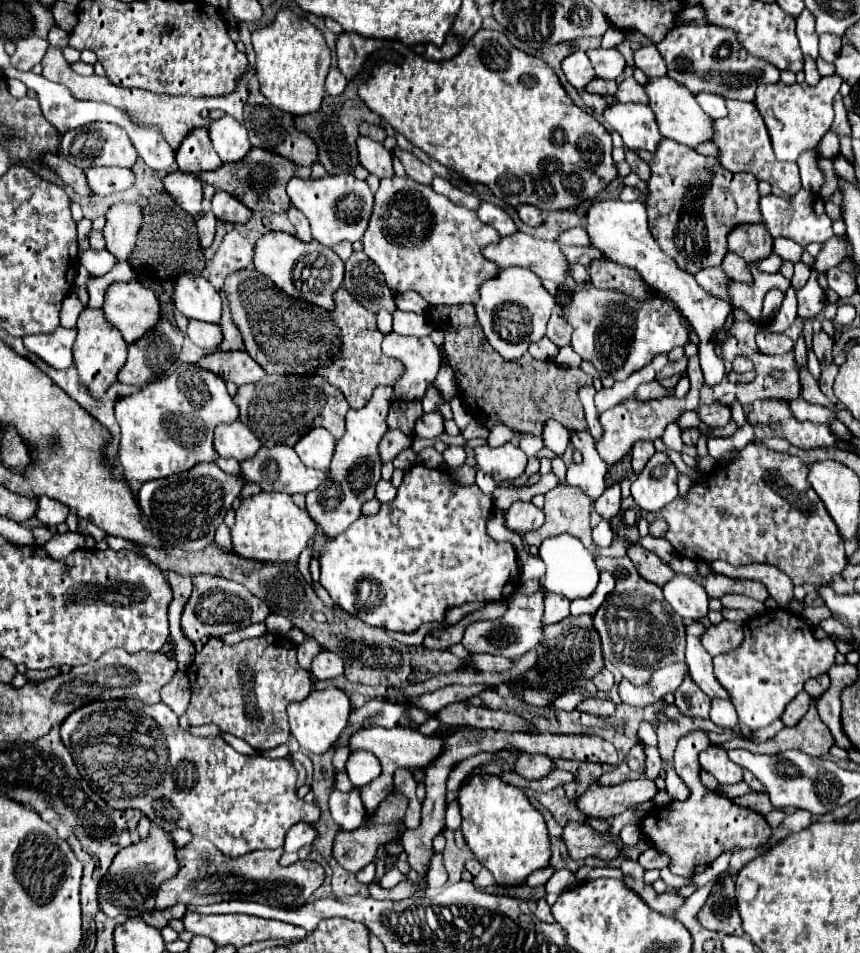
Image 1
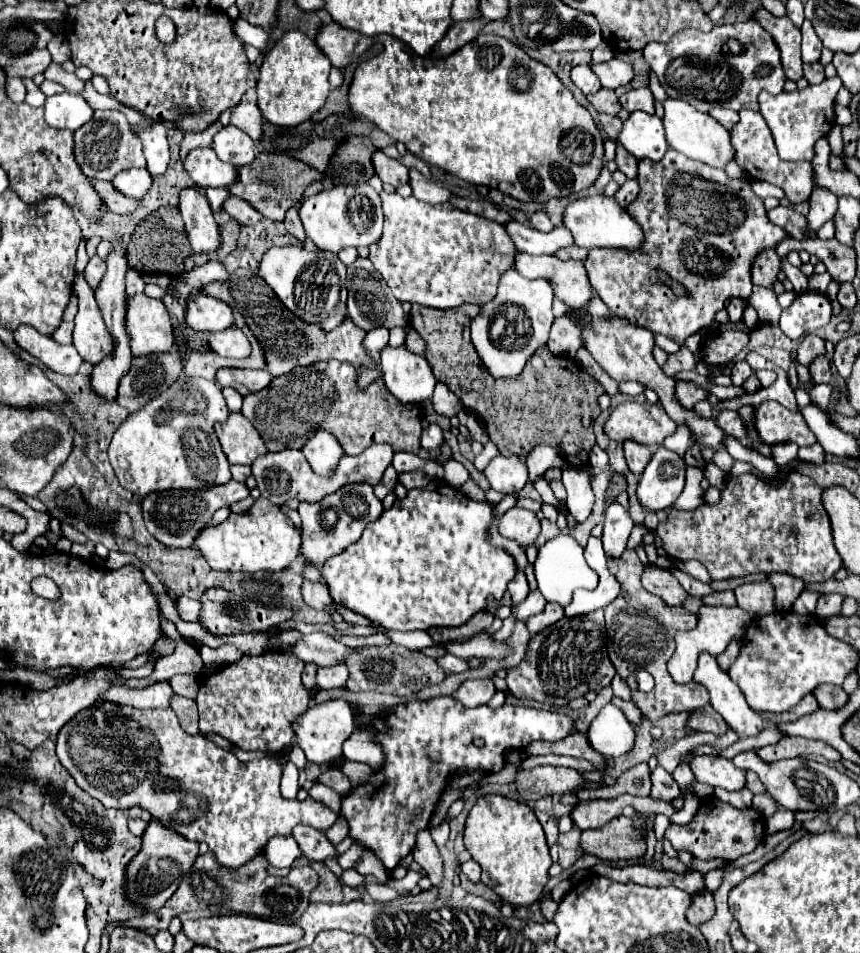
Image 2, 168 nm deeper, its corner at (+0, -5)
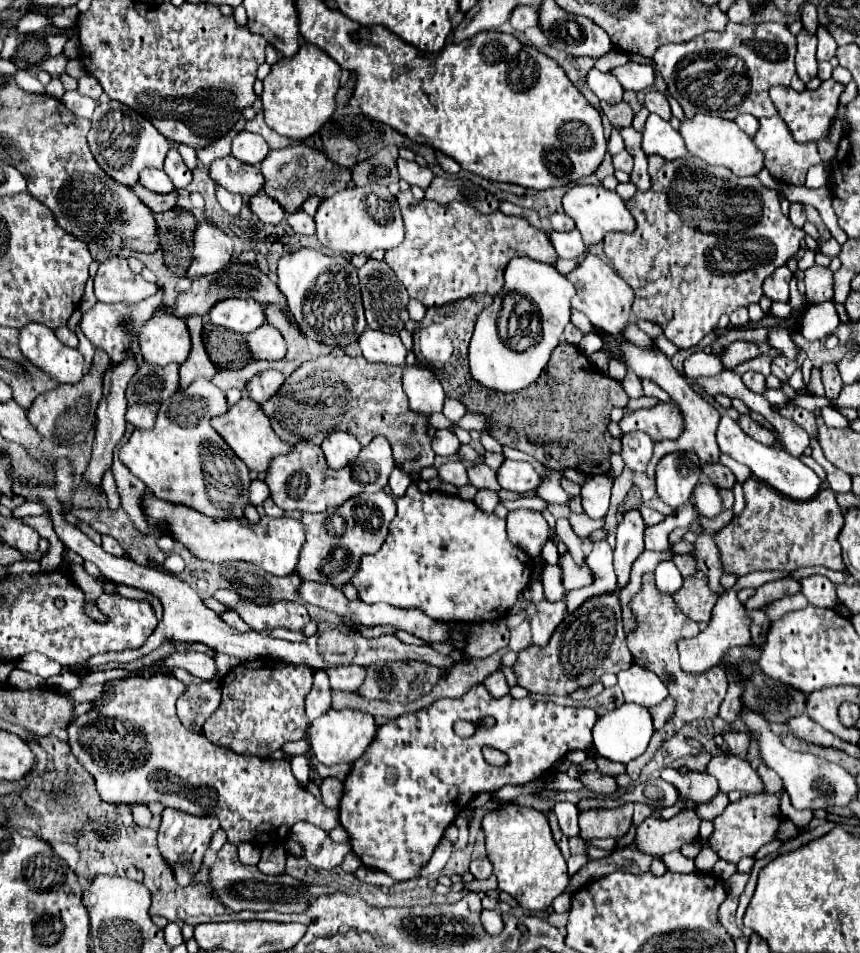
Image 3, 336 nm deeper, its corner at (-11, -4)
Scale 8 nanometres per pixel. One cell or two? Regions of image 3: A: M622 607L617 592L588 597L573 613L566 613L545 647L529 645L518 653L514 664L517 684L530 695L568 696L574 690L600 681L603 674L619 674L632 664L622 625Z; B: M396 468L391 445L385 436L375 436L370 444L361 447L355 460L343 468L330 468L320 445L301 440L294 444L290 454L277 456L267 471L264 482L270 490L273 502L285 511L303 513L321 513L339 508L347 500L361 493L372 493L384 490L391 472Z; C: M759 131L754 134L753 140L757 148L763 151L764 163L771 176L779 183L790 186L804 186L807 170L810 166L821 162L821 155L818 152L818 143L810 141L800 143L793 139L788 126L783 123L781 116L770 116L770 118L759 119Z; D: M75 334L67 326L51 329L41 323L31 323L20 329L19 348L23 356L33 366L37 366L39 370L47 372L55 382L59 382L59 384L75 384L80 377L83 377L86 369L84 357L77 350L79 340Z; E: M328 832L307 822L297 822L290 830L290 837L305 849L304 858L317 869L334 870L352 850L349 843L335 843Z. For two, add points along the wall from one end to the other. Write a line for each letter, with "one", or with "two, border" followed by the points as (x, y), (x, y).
A: one
B: one
C: one
D: two, border (54, 329), (56, 337), (62, 343), (76, 349)
E: one

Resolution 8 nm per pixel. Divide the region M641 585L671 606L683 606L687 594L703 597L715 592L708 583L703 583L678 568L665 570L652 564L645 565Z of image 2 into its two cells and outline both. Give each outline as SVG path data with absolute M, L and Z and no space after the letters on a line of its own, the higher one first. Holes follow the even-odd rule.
M652 564L645 565L641 574L641 585L667 605L683 606L685 603L687 594L678 579L673 577L671 570L660 569Z
M678 568L671 569L671 573L673 577L678 579L680 585L684 587L686 594L703 597L711 595L711 593L715 592L715 589L713 589L713 587L708 583L703 583L702 581L695 579L695 577L691 577L688 575L688 573L683 572Z

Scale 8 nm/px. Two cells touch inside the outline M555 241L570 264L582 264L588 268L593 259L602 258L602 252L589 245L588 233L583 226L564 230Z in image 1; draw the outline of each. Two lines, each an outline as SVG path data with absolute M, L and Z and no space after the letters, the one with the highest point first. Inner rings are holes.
M573 226L559 233L555 240L561 247L563 246L589 246L590 240L588 239L588 233L583 226Z
M591 245L584 247L563 246L561 251L570 264L582 264L587 268L593 259L602 258L602 252Z

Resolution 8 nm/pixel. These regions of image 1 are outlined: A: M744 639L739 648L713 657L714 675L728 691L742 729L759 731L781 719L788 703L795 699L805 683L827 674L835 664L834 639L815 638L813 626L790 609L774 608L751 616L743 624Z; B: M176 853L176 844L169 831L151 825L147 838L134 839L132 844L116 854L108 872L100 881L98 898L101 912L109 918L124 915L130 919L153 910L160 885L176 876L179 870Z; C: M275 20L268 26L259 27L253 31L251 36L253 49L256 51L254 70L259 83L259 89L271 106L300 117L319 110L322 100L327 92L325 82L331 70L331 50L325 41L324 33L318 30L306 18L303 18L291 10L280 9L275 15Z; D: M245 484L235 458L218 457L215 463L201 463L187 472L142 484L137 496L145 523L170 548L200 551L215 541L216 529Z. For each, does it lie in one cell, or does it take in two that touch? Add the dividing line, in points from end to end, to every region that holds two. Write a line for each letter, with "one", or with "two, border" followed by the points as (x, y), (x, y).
A: one
B: one
C: one
D: two, border (214, 463), (233, 475), (240, 473)

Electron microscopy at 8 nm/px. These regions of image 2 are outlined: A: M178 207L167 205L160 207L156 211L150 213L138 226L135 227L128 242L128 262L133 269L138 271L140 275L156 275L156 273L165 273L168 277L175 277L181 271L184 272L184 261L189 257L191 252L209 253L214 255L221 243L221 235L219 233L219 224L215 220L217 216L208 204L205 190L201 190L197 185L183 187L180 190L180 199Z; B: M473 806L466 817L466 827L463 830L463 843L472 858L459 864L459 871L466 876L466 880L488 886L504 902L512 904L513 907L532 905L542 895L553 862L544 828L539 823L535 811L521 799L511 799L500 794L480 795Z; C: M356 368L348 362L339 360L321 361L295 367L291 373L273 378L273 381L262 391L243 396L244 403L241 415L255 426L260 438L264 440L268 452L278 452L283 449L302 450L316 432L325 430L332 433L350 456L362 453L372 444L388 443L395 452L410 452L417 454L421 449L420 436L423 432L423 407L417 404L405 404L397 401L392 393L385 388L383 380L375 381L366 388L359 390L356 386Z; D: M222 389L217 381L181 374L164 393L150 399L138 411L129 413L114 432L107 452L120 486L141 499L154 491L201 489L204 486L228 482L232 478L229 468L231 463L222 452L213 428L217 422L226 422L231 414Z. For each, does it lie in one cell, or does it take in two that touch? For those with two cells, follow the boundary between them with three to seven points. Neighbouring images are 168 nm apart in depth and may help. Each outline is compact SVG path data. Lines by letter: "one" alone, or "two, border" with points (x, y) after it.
A: two, border (178, 207), (180, 219), (187, 233), (192, 251)
B: two, border (471, 859), (480, 867), (480, 882)
C: one
D: one

